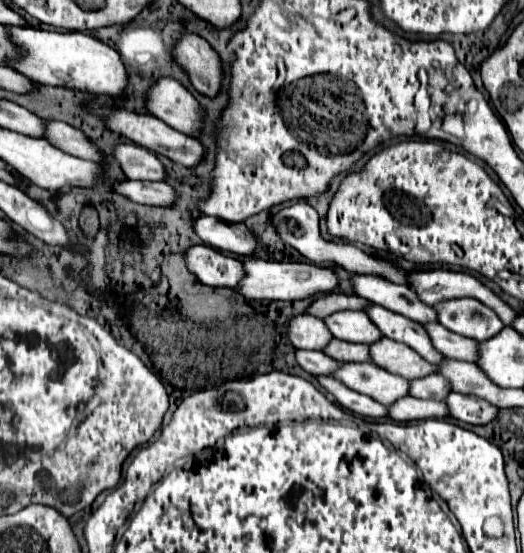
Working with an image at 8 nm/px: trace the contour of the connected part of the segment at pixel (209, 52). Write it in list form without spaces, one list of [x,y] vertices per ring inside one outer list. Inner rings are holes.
[[[186,34],[174,44],[176,62],[188,72],[192,86],[208,96],[218,96],[224,80],[222,60],[216,50],[200,36]]]

